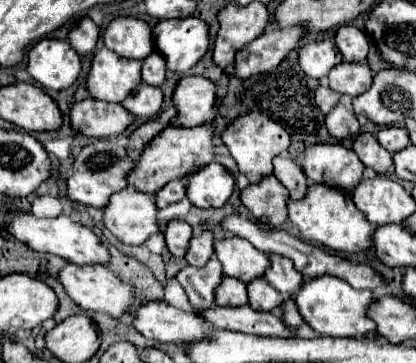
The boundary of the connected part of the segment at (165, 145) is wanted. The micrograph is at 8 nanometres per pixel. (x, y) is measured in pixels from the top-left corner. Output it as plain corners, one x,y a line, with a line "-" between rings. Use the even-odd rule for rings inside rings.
209,124
195,126
195,128
171,128
167,126
163,134
155,136
147,148
143,148
143,156
135,160
135,168
127,174
127,184
135,186
139,192
157,192
173,178
183,178
199,166
209,164
215,156
211,150
211,136
213,128

